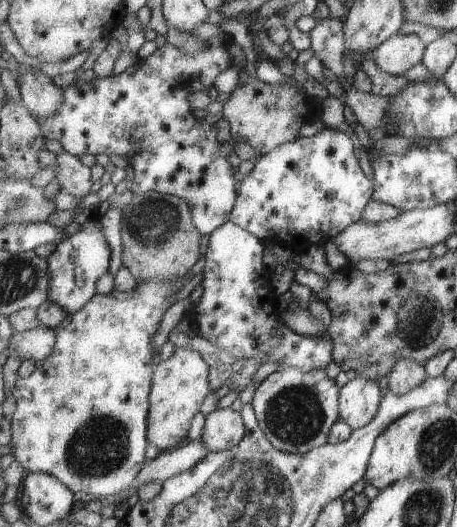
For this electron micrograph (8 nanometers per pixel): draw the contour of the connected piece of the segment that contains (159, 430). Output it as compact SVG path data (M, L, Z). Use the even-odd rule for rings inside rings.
M172 347L173 351L166 361L159 360L153 377L151 391L151 412L148 417L148 442L154 443L160 452L174 450L189 441L192 421L202 409L204 399L210 395L211 382L208 366L204 355L196 349L188 347Z

